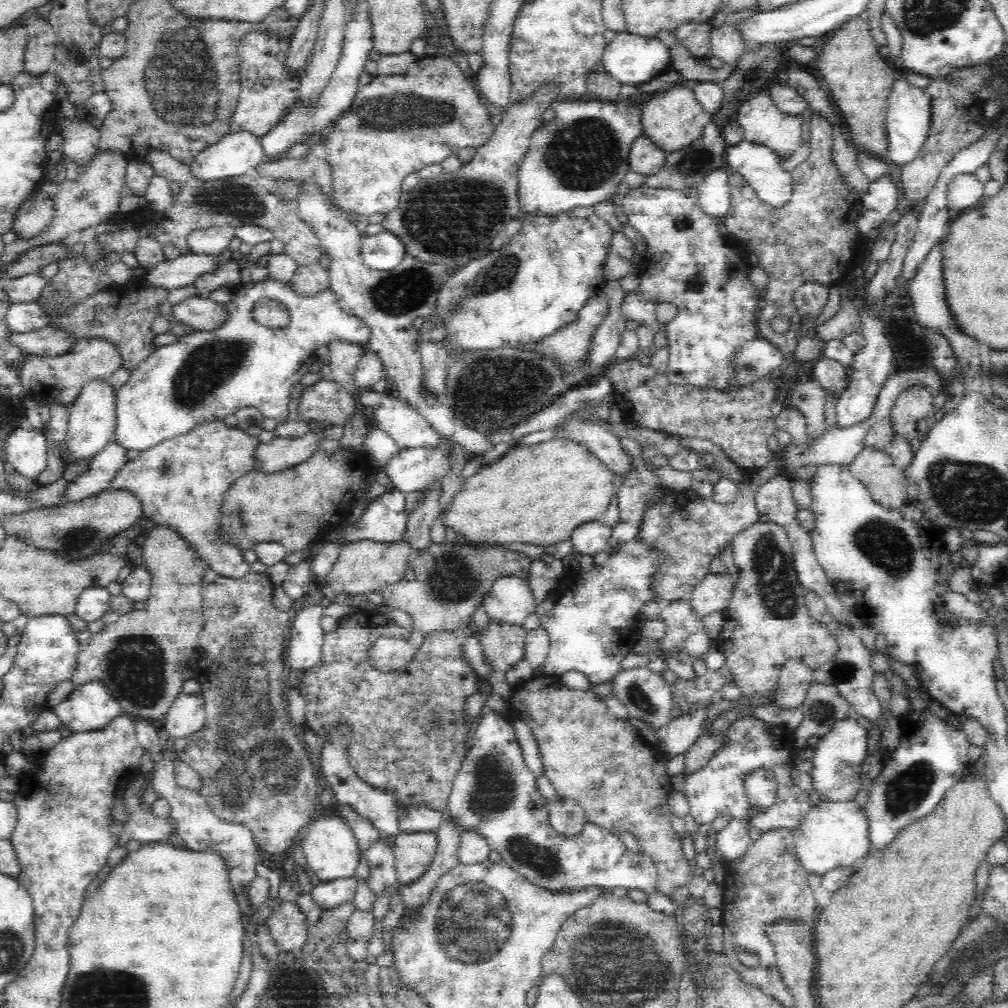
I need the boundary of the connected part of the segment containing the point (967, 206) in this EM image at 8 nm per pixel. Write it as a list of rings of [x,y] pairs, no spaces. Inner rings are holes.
[[[974,173],[956,176],[946,192],[950,210],[970,210],[986,198],[984,184],[978,180]]]

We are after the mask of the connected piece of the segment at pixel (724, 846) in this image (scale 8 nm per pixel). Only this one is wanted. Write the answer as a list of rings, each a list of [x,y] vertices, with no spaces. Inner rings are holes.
[[[748,816],[731,819],[728,826],[718,833],[717,852],[728,860],[740,858],[753,843],[750,827],[751,820]]]

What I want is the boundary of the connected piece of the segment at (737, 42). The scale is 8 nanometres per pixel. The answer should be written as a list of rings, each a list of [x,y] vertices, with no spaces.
[[[729,21],[725,26],[711,31],[707,57],[720,58],[724,64],[733,63],[741,58],[746,47],[748,46],[735,33],[733,24]]]

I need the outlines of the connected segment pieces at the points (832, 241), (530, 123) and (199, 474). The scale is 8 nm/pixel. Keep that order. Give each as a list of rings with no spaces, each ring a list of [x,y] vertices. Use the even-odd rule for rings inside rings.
[[[820,114],[812,115],[807,119],[807,140],[810,142],[812,153],[805,162],[802,162],[791,172],[794,183],[793,199],[787,206],[772,209],[758,200],[751,186],[743,182],[740,176],[729,172],[732,207],[729,216],[725,218],[728,234],[734,235],[741,243],[748,241],[750,254],[760,258],[759,265],[770,275],[762,298],[760,312],[758,312],[758,329],[761,338],[766,338],[785,353],[795,353],[802,338],[809,338],[811,333],[802,330],[799,332],[797,322],[802,313],[817,313],[826,304],[830,287],[840,283],[844,273],[849,269],[849,260],[854,254],[855,240],[858,233],[854,231],[854,220],[860,214],[860,195],[854,194],[852,188],[846,185],[840,174],[837,173],[831,161],[830,148],[832,147],[832,126]],[[774,320],[787,320],[785,331],[774,329]]]
[[[542,90],[532,99],[522,100],[503,111],[503,119],[495,126],[488,143],[479,146],[472,160],[462,165],[458,172],[442,173],[433,179],[420,178],[410,192],[401,192],[398,206],[390,209],[382,220],[382,230],[394,235],[404,253],[426,264],[438,264],[444,269],[465,265],[472,258],[491,252],[491,242],[504,228],[508,220],[519,215],[518,174],[526,156],[533,132],[542,124],[542,114],[559,102],[550,91]]]
[[[203,420],[195,424],[189,431],[167,438],[150,448],[141,450],[138,456],[129,461],[112,480],[109,491],[129,489],[145,504],[145,516],[155,523],[168,523],[170,527],[180,531],[198,549],[198,553],[208,561],[210,568],[222,578],[240,580],[250,571],[249,564],[242,558],[242,552],[224,544],[218,539],[217,525],[218,507],[222,496],[230,485],[244,476],[251,468],[251,456],[254,447],[261,442],[258,436],[242,430],[238,425],[230,426],[226,420]]]

